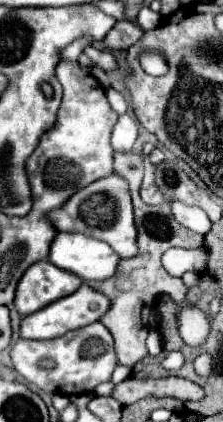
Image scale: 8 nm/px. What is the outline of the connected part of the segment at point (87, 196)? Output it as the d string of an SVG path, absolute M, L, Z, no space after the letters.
M109 175L89 183L79 189L75 195L67 199L65 205L47 213L47 219L59 227L59 231L79 231L83 235L91 235L111 245L111 249L121 257L133 257L137 253L135 247L135 223L133 223L133 205L129 197L129 187L125 179L119 175Z

